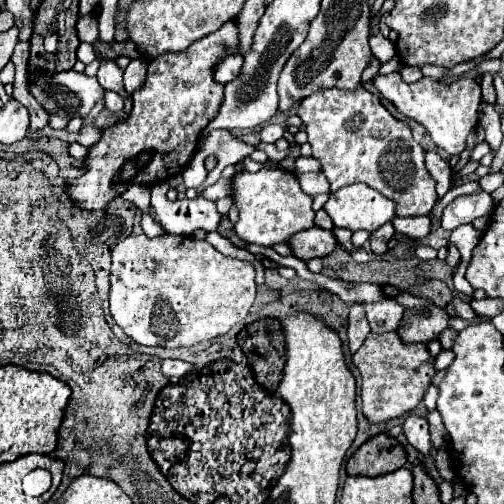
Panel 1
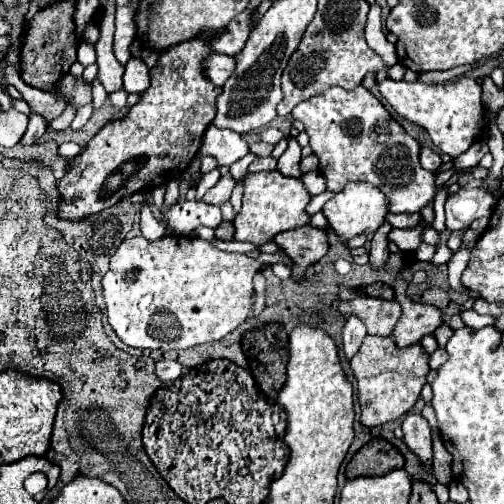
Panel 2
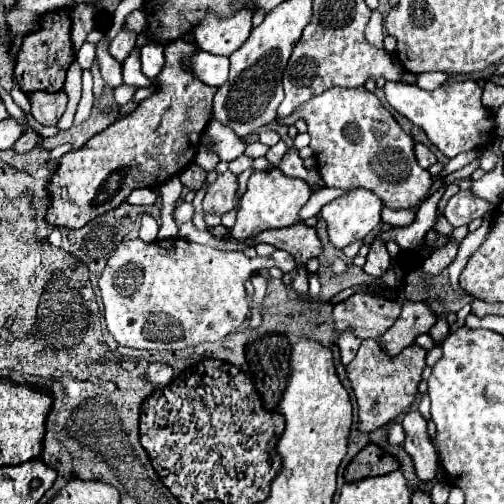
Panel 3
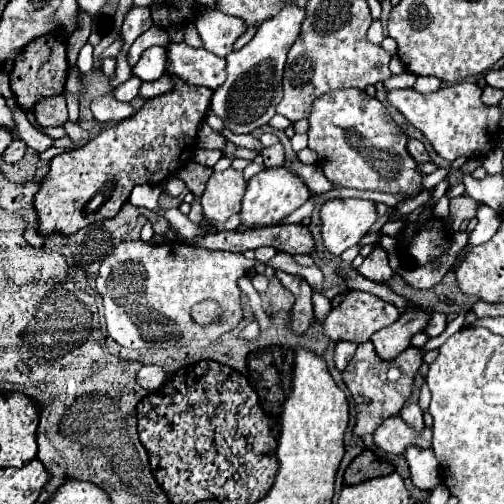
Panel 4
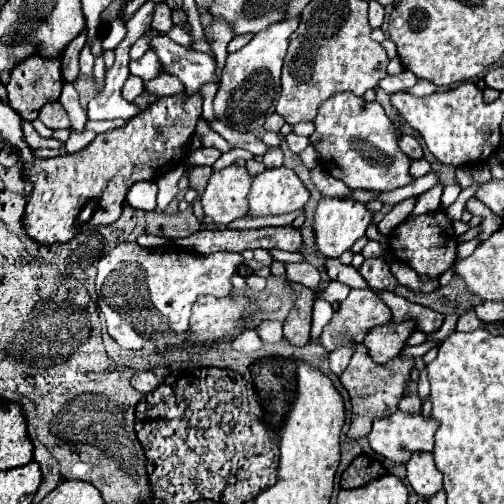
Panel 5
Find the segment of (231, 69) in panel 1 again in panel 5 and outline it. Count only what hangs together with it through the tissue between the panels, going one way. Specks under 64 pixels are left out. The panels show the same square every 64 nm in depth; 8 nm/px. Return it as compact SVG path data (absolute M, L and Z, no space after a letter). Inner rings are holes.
M168 36L152 40L152 48L162 60L168 74L178 76L186 86L186 92L198 92L204 84L218 82L216 58L186 46L172 42Z

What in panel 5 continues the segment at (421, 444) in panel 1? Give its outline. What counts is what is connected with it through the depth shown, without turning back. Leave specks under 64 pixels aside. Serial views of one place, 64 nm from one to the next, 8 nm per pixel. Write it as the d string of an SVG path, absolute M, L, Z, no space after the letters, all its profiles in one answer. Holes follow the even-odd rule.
M406 394L406 396L400 400L398 408L400 408L402 412L420 412L420 410L422 410L422 400L418 398L418 394ZM414 452L406 468L408 468L408 482L412 484L416 494L430 498L442 488L442 476L434 464L432 452Z

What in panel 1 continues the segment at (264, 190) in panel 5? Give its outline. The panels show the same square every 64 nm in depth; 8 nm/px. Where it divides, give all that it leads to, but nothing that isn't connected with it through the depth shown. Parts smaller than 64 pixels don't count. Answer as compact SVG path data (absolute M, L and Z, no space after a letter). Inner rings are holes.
M264 166L256 174L246 170L236 172L232 178L232 200L240 212L240 220L234 228L244 242L260 246L288 244L288 236L294 236L306 228L314 228L312 198L302 192L296 174L284 168Z

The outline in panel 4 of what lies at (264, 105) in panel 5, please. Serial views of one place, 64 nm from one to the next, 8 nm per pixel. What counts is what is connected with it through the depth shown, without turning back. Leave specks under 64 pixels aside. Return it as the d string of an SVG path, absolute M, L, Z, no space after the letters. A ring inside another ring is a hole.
M286 4L276 16L272 16L272 20L264 20L264 26L260 26L254 34L254 38L240 50L230 52L226 56L226 82L214 90L212 96L212 112L226 124L228 130L232 130L234 134L252 134L256 128L264 126L270 122L270 118L276 114L276 106L280 104L280 96L282 96L282 88L280 88L280 80L282 80L282 70L284 70L284 62L288 56L290 46L296 42L296 36L300 34L302 22L306 20L306 8L296 8L296 4Z

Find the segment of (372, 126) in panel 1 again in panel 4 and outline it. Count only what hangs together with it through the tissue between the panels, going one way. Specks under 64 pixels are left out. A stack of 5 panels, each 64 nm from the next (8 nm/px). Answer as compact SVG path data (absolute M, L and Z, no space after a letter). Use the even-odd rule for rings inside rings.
M356 88L326 92L312 102L308 122L310 150L318 154L318 166L334 186L404 194L406 200L422 192L424 174L418 172L418 162L408 156L408 136L398 128L378 98Z

